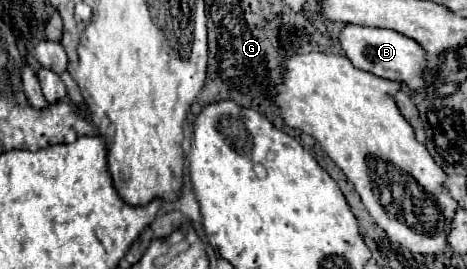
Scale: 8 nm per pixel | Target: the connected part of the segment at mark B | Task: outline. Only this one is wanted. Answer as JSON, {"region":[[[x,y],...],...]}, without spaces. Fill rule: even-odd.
{"region":[[[345,25],[339,33],[339,43],[341,49],[345,51],[347,59],[363,71],[375,73],[379,77],[385,79],[393,79],[393,81],[401,81],[405,83],[409,89],[423,93],[427,89],[425,81],[423,81],[423,61],[425,61],[425,51],[421,49],[421,45],[397,31],[391,29],[375,29],[375,27],[361,27],[361,25]]]}

